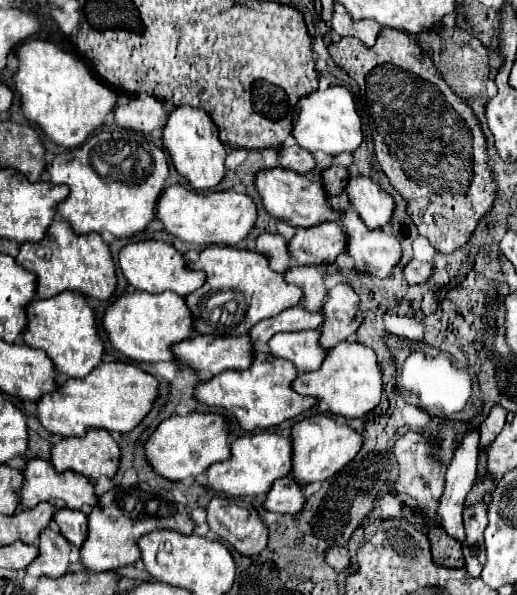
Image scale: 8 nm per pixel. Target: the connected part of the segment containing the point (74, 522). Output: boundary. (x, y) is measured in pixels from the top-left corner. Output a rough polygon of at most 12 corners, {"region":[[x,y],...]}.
{"region":[[59,509],[55,523],[77,549],[87,533],[83,511]]}

